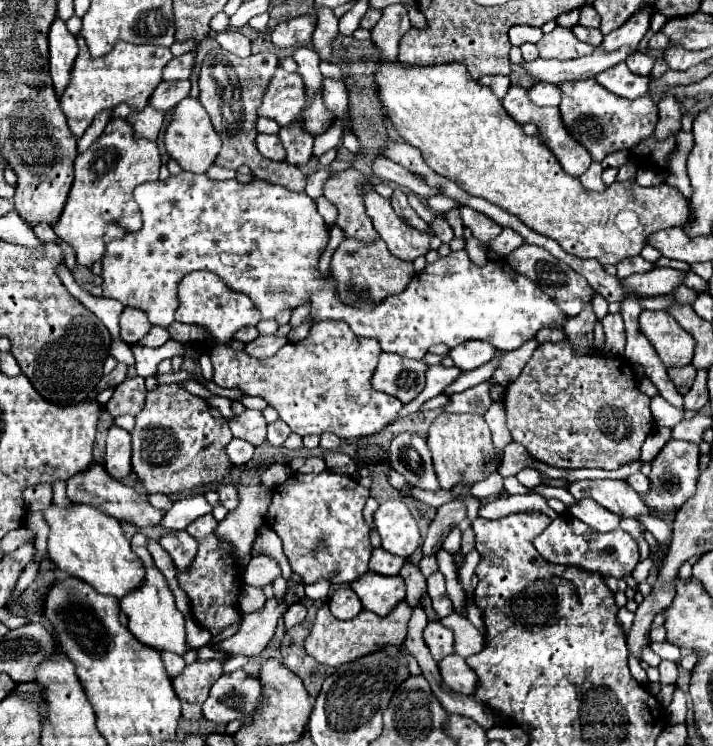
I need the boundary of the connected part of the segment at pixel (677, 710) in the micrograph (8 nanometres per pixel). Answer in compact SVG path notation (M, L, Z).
M676 689L674 691L674 699L672 703L668 705L668 721L670 723L684 723L686 721L686 697L682 693L682 689Z

